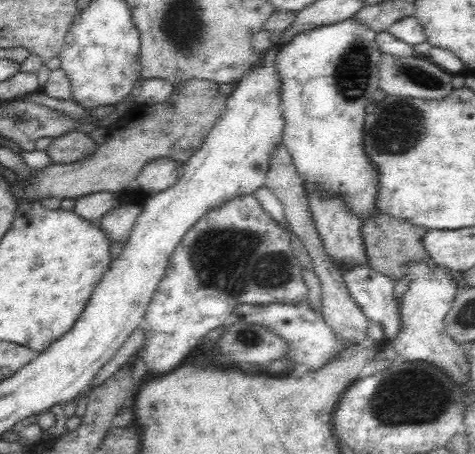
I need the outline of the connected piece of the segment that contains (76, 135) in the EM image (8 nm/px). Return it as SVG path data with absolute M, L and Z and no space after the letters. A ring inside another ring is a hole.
M72 131L53 138L45 151L52 163L70 164L86 158L95 148L88 133Z

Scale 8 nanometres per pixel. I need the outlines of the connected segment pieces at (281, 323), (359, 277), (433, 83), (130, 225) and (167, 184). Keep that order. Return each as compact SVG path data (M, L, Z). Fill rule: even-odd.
M304 300L300 304L275 303L265 306L238 304L232 310L229 322L236 323L238 321L264 325L284 337L290 345L284 357L288 357L294 363L294 367L296 364L304 364L313 371L344 349L341 340L335 336L332 329L322 319L322 312L312 313L310 311L308 300Z
M329 258L333 262L333 266L338 269L342 275L342 280L346 290L350 293L352 301L360 308L360 311L371 322L380 323L386 333L386 340L390 340L398 332L400 326L400 308L399 300L393 300L392 289L395 280L388 278L386 275L374 270L370 265L362 265L358 263L345 264Z
M382 54L378 64L380 75L379 88L386 94L400 96L402 98L421 98L422 100L440 100L454 90L452 85L452 74L444 72L442 68L433 62L427 62L422 56L406 56L398 58L389 54Z
M119 206L102 216L97 224L98 229L110 239L110 243L125 243L134 228L135 220L142 212L141 206Z
M156 158L140 171L135 181L145 193L160 193L178 183L183 171L183 162L169 158Z

